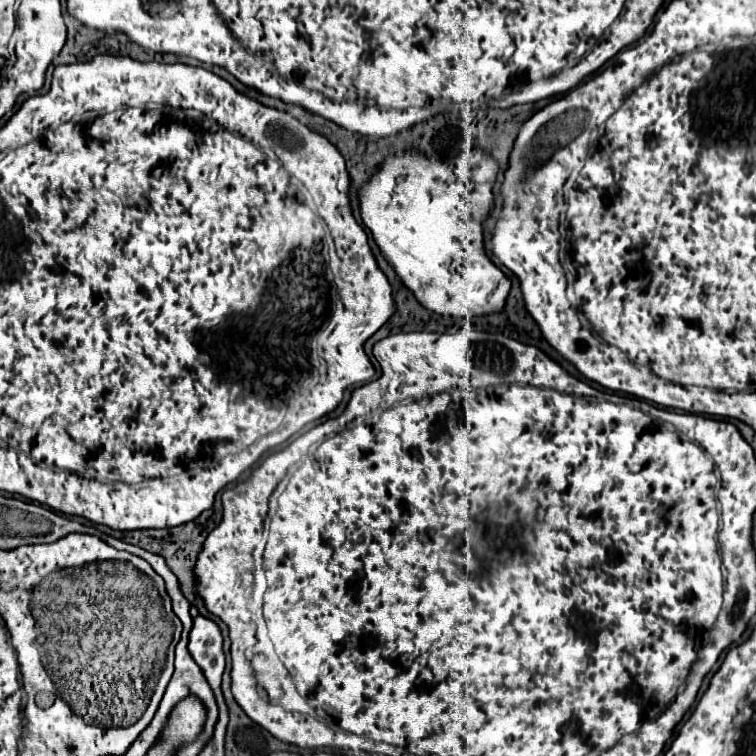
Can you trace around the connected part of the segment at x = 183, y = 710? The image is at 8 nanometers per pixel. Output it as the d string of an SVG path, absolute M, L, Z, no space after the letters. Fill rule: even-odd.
M186 699L174 709L170 715L170 731L166 731L166 739L162 739L162 747L178 747L178 743L190 743L196 739L198 731L206 721L206 709L198 699Z

